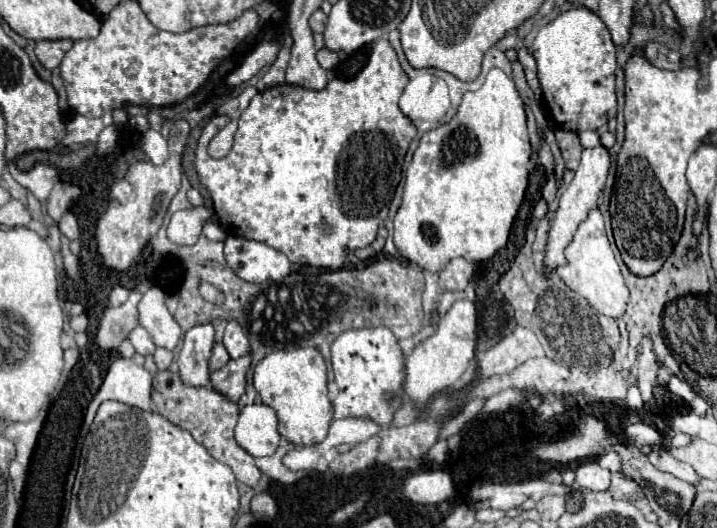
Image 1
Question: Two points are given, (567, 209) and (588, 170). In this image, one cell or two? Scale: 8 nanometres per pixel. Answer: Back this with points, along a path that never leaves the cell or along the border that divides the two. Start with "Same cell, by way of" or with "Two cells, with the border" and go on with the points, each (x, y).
Same cell, by way of (577, 211)

